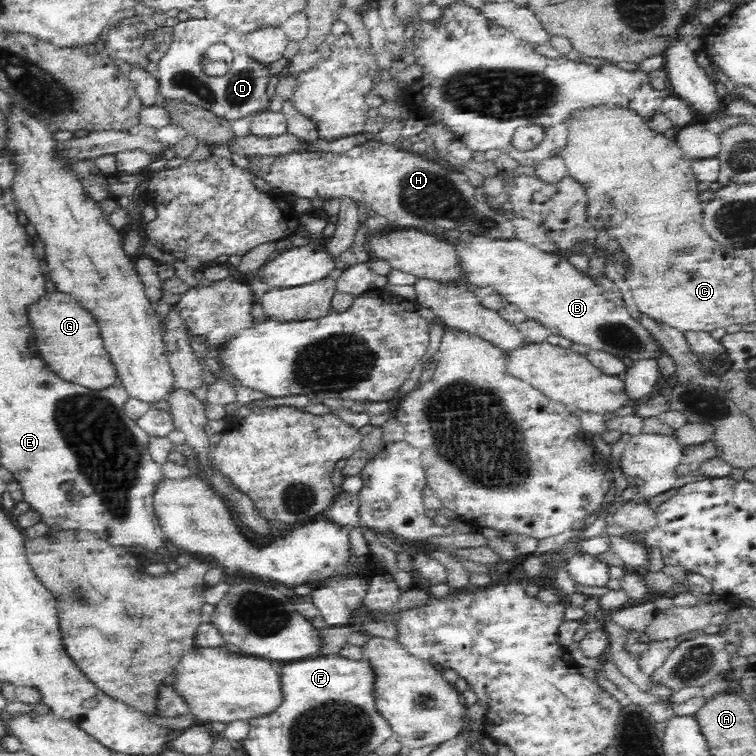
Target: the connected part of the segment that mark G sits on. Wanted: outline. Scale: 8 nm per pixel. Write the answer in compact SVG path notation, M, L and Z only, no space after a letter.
M48 292L40 300L28 306L28 322L34 340L34 348L44 364L56 372L62 380L81 384L92 390L110 386L116 382L115 366L103 345L97 320L72 295Z

